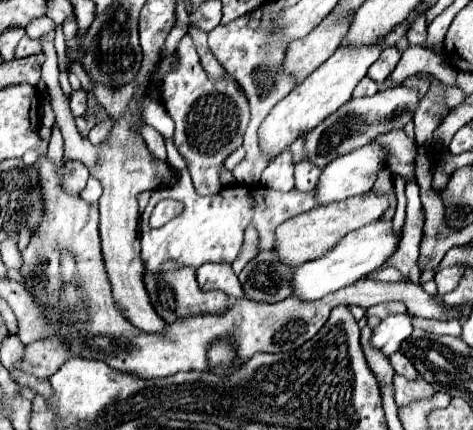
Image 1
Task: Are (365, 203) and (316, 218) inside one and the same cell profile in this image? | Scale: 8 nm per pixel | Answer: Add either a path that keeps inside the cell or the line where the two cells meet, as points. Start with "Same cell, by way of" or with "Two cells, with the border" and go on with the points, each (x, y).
Same cell, by way of (341, 213)

